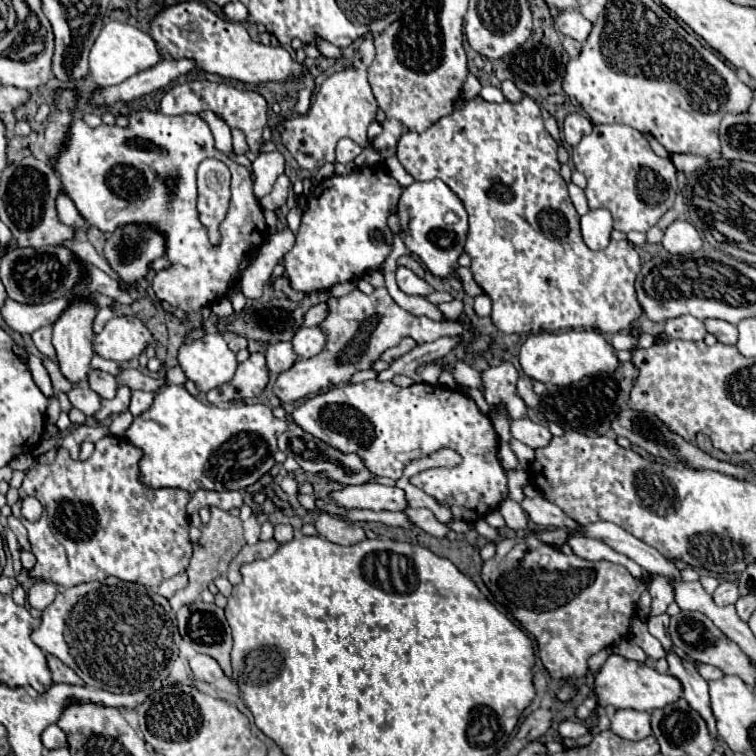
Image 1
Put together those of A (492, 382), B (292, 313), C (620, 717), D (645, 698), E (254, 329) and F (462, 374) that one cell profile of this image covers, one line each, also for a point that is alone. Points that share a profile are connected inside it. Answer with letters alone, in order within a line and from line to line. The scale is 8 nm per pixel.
A
B E
C
D
F

